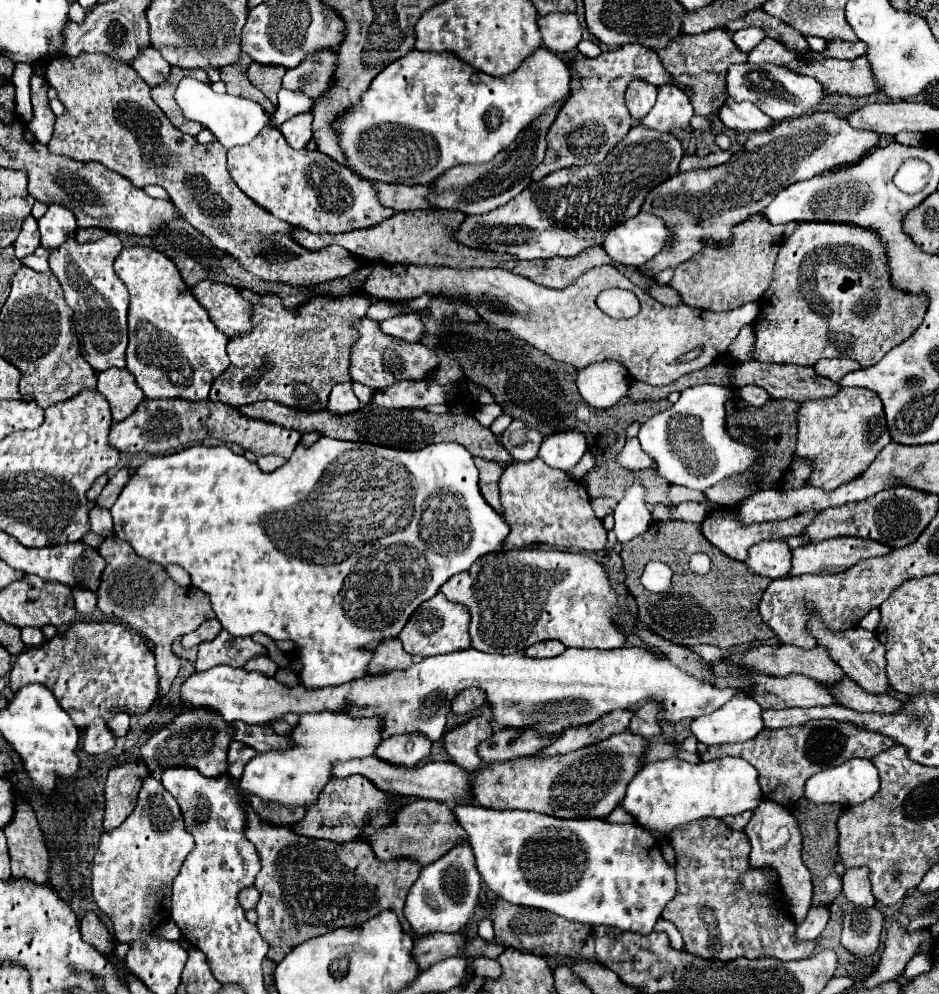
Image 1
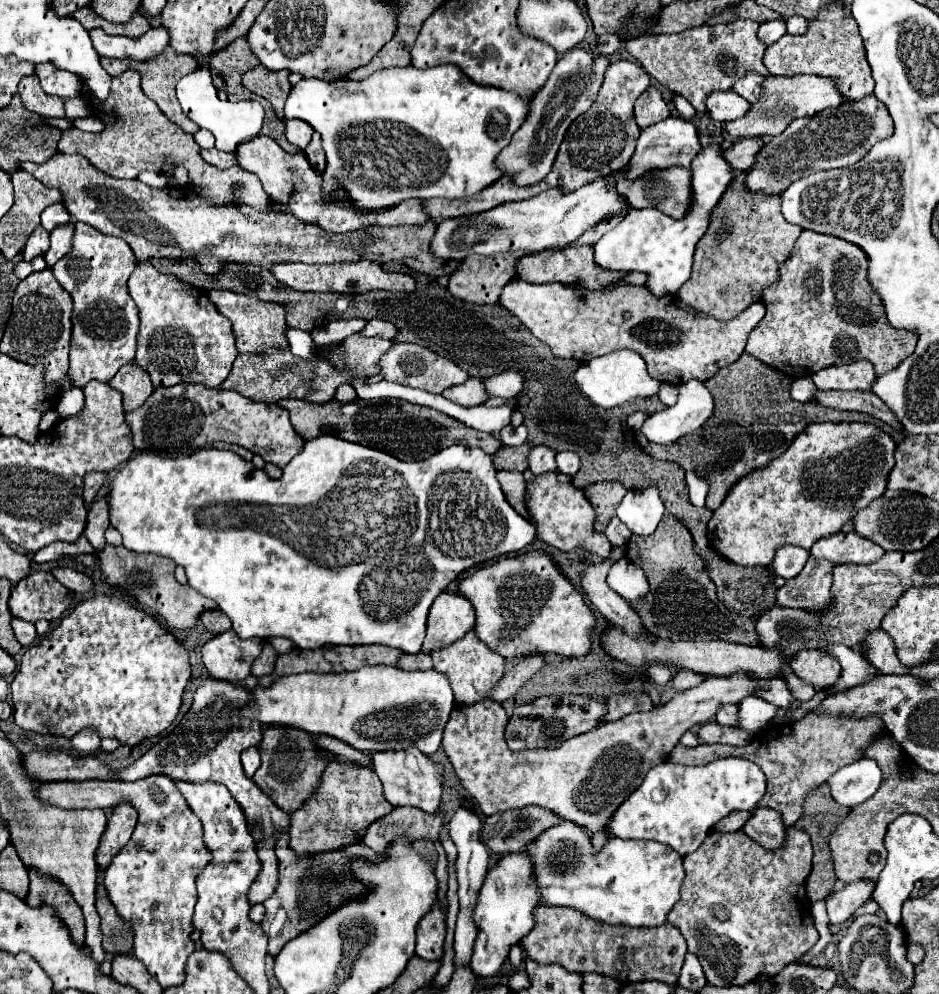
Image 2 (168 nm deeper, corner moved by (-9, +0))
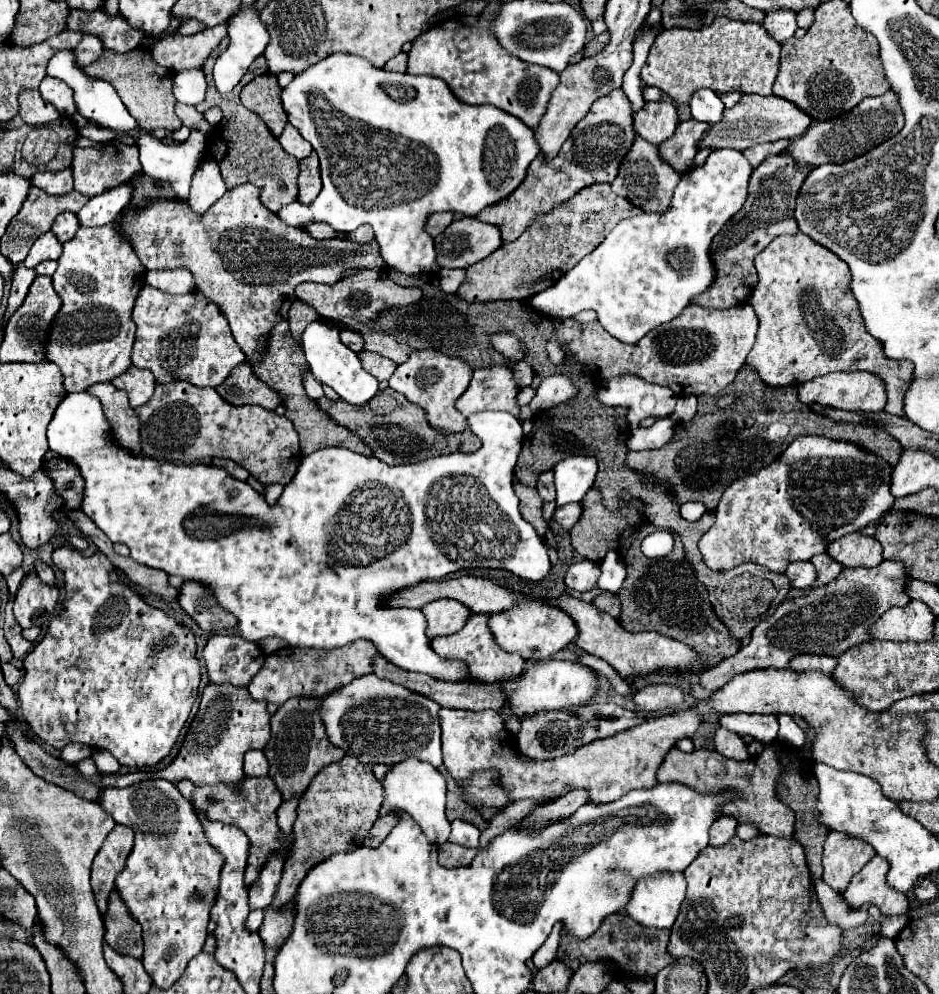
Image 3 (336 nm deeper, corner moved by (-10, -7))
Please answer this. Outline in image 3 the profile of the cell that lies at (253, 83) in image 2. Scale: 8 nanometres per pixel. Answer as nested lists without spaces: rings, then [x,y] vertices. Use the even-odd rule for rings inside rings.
[[[261,75],[251,83],[247,83],[241,91],[241,103],[249,111],[257,113],[265,121],[269,131],[273,131],[275,137],[281,135],[287,123],[287,115],[281,107],[279,93],[281,93],[281,87],[277,85],[275,75]]]

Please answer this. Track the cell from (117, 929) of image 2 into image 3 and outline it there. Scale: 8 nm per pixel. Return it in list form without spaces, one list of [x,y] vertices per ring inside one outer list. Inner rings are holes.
[[[117,891],[109,895],[109,911],[105,915],[105,941],[121,955],[131,955],[141,959],[143,955],[143,931],[133,919]]]

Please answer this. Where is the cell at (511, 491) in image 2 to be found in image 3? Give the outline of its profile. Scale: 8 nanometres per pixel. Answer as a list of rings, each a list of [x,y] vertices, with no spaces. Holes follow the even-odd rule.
[[[521,483],[515,485],[515,493],[517,493],[519,501],[521,501],[519,507],[521,507],[523,519],[529,521],[529,523],[537,529],[537,533],[539,533],[541,537],[545,537],[547,531],[549,531],[549,525],[547,525],[547,521],[545,521],[545,517],[543,517],[543,499],[537,495],[535,489],[525,487],[525,485],[521,485]]]

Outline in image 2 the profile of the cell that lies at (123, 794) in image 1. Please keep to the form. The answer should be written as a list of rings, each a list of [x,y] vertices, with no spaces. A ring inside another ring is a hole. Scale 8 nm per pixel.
[[[120,802],[118,806],[114,806],[114,812],[108,818],[106,832],[102,834],[102,840],[96,852],[96,862],[100,868],[106,868],[112,856],[118,854],[126,846],[126,842],[130,840],[134,832],[136,818],[138,818],[138,812],[128,802]]]

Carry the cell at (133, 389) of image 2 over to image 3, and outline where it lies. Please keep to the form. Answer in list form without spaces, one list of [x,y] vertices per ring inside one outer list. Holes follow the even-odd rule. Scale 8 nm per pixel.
[[[131,365],[129,371],[121,373],[117,379],[113,379],[113,385],[117,389],[127,391],[131,407],[139,407],[151,399],[157,383],[155,383],[155,377],[151,371]]]

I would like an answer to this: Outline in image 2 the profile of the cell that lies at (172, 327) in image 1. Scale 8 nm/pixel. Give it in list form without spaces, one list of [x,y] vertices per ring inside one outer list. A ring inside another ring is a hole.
[[[150,262],[136,264],[128,280],[130,296],[140,310],[140,332],[138,332],[138,352],[134,362],[150,374],[154,388],[174,386],[174,384],[202,384],[206,388],[218,388],[230,374],[232,364],[238,356],[232,324],[224,318],[216,306],[208,300],[204,290],[198,290],[174,274],[162,274]]]

